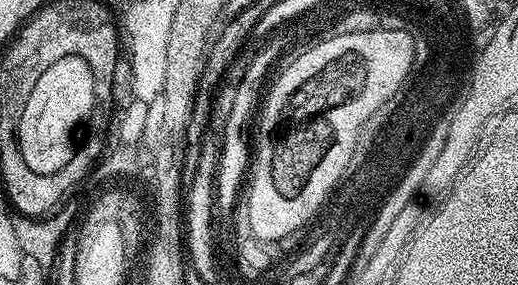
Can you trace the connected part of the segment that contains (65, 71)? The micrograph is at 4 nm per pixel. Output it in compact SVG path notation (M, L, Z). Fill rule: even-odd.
M73 55L54 61L54 65L38 77L34 89L30 89L26 109L22 109L22 117L18 121L16 139L20 142L20 152L26 165L39 175L58 173L58 169L62 169L74 154L72 138L76 130L78 135L96 104L94 73L90 73L90 65L86 65L82 57Z

